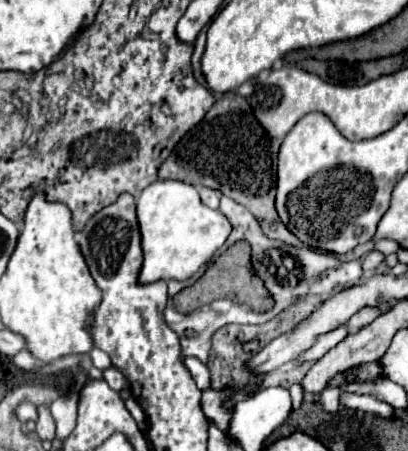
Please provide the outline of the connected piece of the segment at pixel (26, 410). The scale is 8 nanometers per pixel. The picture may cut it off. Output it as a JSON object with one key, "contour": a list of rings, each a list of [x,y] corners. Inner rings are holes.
{"contour":[[[23,402],[23,404],[17,408],[17,416],[19,416],[21,422],[37,420],[37,406],[35,406],[35,404],[29,404],[29,402]]]}

